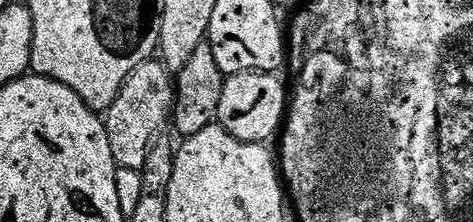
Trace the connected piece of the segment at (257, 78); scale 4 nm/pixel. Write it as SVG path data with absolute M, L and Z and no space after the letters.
M246 72L224 79L216 117L240 142L265 142L280 131L287 114L287 90L273 72Z

